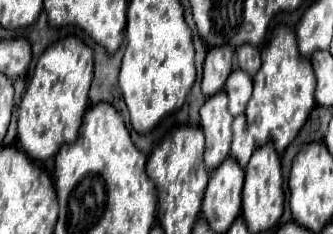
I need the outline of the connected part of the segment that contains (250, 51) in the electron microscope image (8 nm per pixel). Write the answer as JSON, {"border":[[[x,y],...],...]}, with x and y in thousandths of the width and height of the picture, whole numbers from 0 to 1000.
{"border":[[[724,188],[706,222],[712,222],[718,291],[736,299],[748,325],[760,325],[784,282],[784,205],[754,188]]]}

